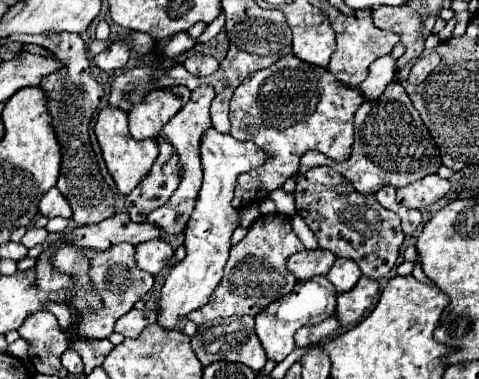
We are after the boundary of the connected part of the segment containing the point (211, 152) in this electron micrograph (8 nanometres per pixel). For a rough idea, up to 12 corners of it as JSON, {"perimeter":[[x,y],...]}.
{"perimeter":[[214,128],[188,220],[186,258],[162,288],[158,324],[174,328],[222,280],[236,178],[270,158]]}

